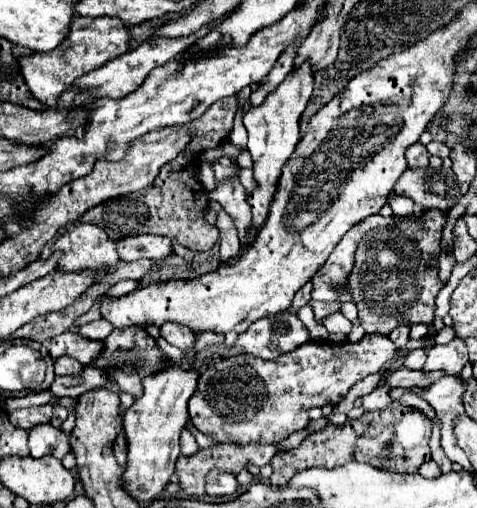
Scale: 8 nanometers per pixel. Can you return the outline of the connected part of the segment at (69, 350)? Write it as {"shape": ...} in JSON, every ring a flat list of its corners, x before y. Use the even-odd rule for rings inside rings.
{"shape":[[64,332,60,336,54,336,48,344,48,352,54,362,62,356,70,356,82,364,90,364,92,358,98,356,100,350,102,350,102,342,86,340,86,338,78,336,76,332]]}

